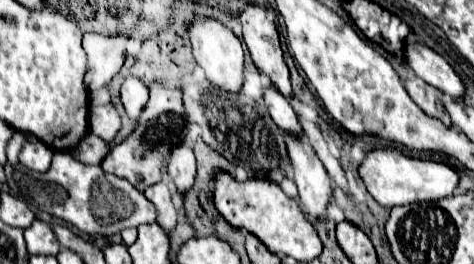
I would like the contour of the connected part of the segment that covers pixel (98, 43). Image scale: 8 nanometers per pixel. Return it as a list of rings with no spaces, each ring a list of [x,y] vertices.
[[[99,33],[83,35],[83,49],[87,53],[87,89],[105,87],[125,61],[127,39],[123,35],[107,37]]]

